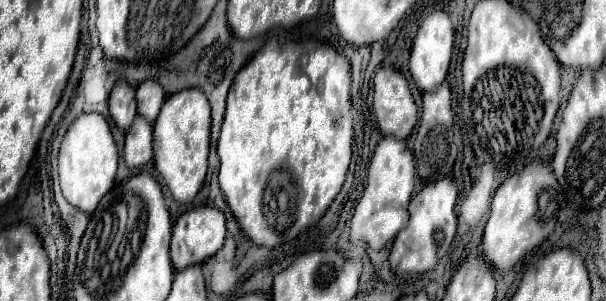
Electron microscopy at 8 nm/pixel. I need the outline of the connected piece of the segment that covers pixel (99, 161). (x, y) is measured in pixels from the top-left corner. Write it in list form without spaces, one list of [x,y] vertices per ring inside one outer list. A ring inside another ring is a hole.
[[[80,114],[64,134],[58,154],[58,174],[64,198],[78,210],[92,214],[102,196],[114,186],[118,168],[118,148],[112,140],[108,122],[100,114]]]

